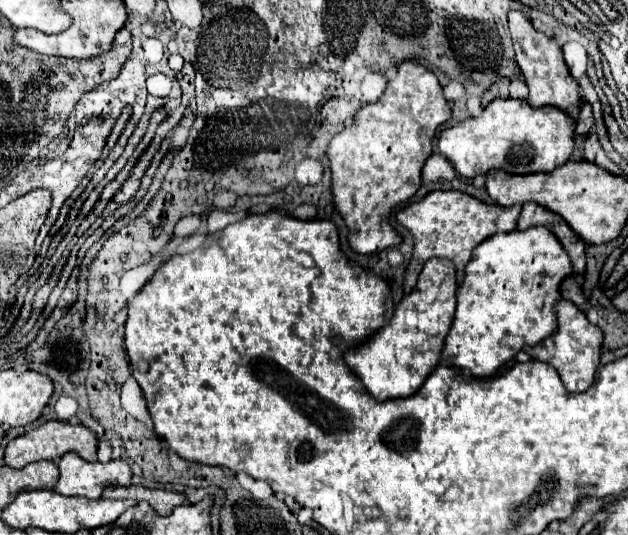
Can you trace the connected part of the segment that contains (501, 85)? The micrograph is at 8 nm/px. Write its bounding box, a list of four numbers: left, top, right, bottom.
[482,78,510,106]

